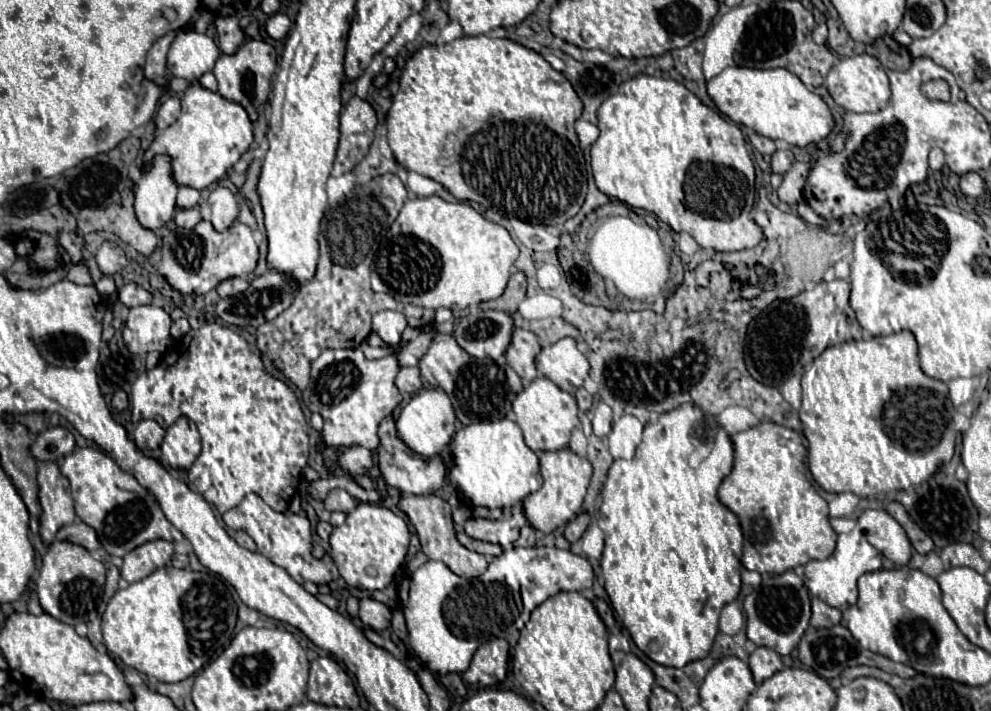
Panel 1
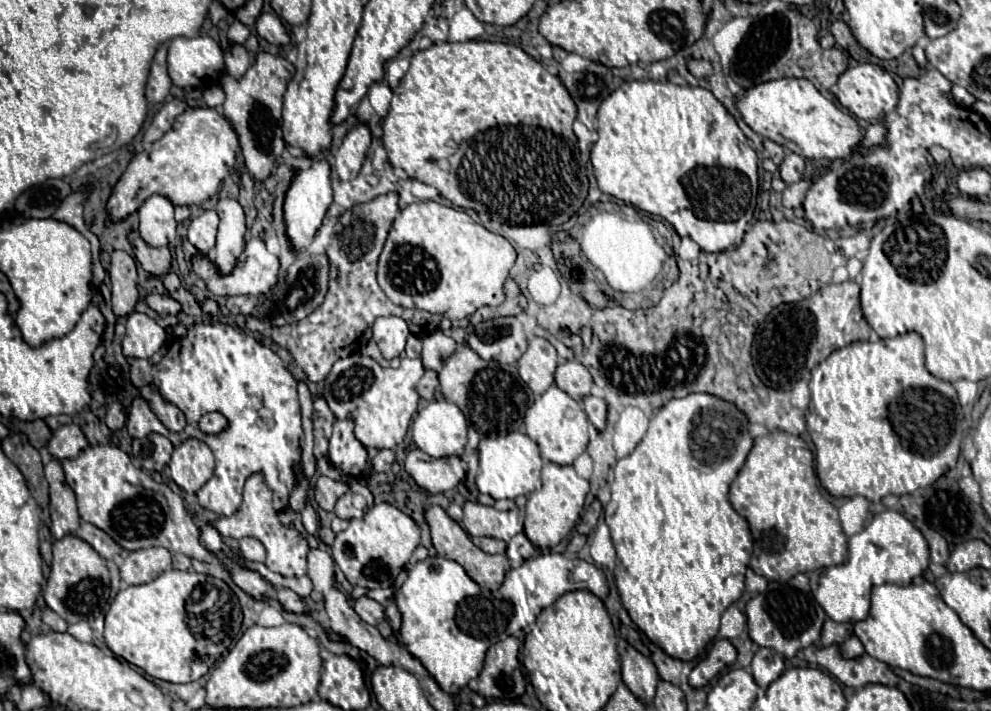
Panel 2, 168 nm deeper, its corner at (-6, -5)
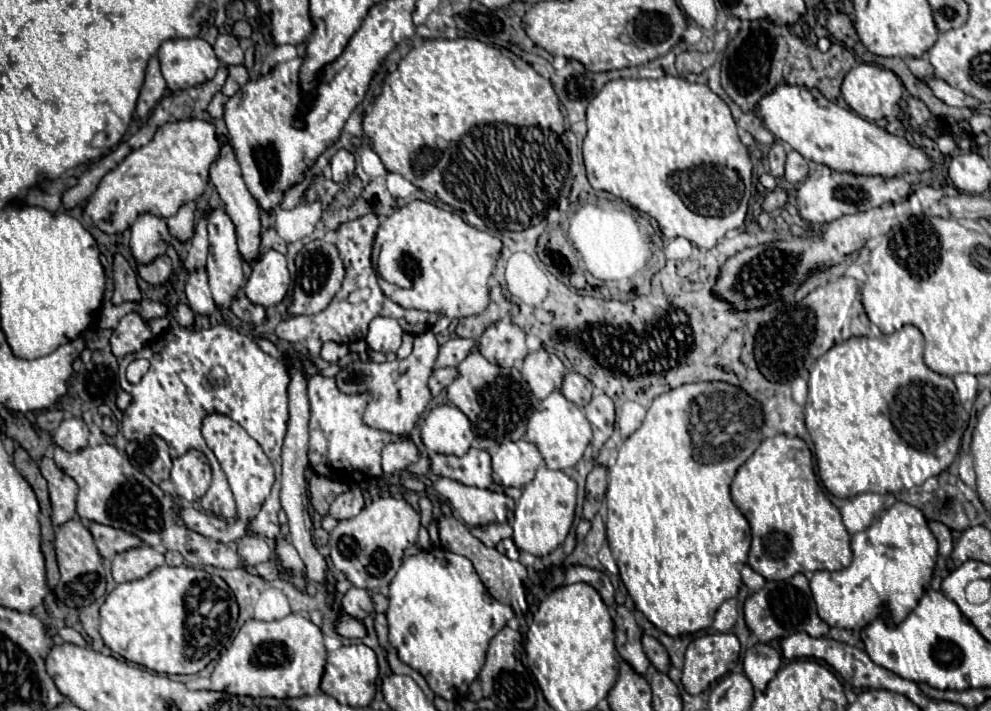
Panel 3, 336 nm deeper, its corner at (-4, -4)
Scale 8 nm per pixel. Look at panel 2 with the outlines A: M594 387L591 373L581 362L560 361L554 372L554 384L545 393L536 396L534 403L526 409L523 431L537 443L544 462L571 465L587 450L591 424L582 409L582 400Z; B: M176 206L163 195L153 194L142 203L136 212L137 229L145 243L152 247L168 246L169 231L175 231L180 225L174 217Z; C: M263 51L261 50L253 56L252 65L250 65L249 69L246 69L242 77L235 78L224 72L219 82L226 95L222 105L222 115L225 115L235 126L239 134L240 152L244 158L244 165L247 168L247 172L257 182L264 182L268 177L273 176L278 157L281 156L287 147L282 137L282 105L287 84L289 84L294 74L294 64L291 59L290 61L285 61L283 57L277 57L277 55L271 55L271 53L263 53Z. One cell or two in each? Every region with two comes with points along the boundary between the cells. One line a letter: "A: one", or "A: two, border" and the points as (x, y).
A: two, border (554, 384), (568, 394), (581, 402)
B: one
C: one

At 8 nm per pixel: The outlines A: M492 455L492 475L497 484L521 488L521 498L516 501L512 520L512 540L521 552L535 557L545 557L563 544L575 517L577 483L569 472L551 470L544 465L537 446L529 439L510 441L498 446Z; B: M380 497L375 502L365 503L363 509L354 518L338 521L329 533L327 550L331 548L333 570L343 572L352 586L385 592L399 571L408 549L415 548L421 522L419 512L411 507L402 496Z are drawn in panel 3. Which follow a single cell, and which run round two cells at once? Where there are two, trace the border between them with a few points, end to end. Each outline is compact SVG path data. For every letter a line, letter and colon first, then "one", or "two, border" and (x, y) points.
A: two, border (543, 465), (540, 464), (536, 468), (535, 475), (521, 488)
B: one

